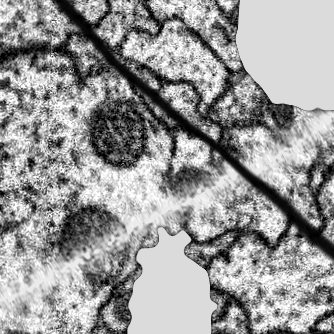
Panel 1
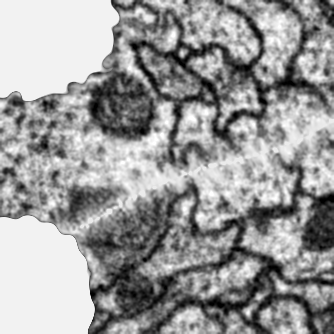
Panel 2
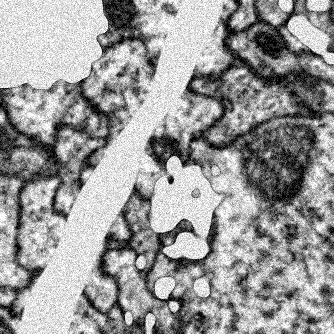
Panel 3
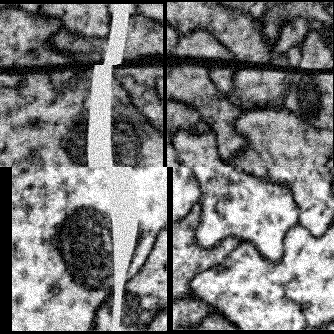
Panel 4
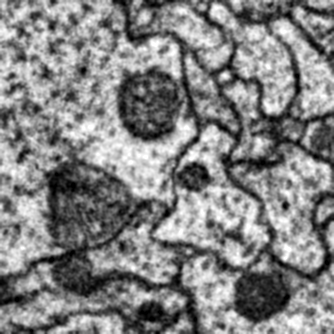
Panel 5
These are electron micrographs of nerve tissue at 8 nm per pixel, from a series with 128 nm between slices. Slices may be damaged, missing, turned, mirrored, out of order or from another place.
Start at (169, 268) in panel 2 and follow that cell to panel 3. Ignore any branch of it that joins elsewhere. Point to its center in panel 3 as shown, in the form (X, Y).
(250, 101)

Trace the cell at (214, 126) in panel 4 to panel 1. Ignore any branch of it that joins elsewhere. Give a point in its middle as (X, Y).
(178, 102)

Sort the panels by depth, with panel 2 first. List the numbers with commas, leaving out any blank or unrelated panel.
2, 5, 3, 1, 4

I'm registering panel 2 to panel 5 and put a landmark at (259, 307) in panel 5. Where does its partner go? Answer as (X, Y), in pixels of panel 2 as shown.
(314, 254)

